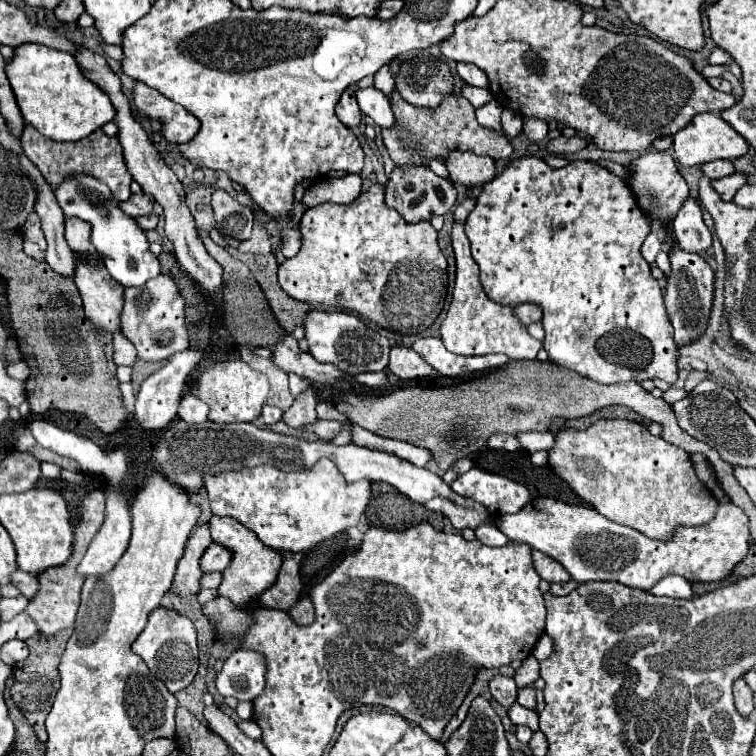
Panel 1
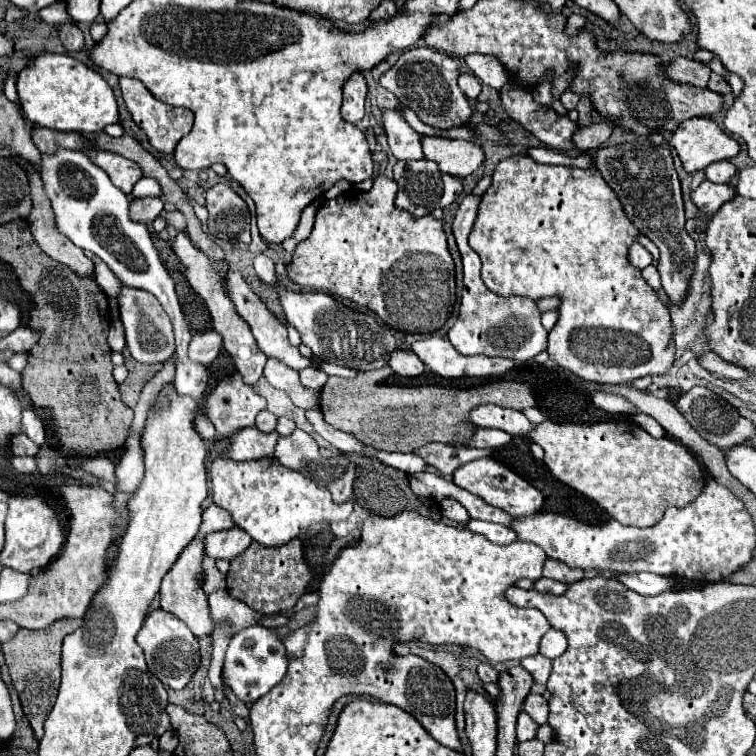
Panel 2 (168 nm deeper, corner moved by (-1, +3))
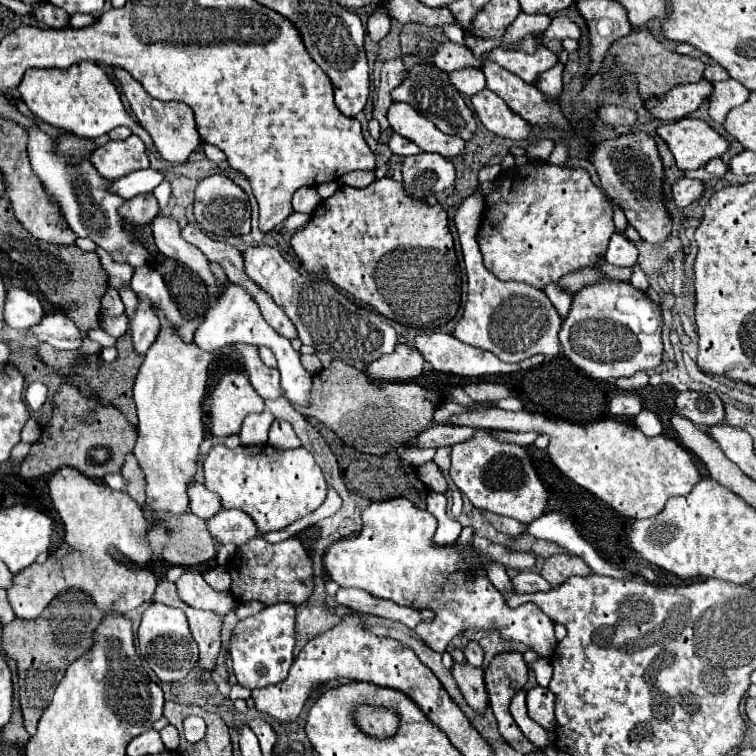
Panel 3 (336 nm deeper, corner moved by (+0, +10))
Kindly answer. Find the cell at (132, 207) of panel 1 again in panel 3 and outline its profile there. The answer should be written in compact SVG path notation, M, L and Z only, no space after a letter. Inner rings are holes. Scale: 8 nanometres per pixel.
M139 194L131 200L127 200L119 208L119 212L127 222L149 224L159 214L159 204L157 204L157 198L153 194Z

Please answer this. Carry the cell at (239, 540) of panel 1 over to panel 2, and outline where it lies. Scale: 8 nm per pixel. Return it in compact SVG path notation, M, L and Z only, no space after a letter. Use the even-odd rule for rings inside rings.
M212 503L202 511L200 531L222 531L222 529L230 529L230 527L234 527L234 521L226 509L216 507Z

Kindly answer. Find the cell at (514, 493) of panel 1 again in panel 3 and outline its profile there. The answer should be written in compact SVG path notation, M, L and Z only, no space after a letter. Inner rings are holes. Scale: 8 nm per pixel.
M485 428L477 430L475 438L453 446L449 476L475 508L511 516L523 524L541 516L547 504L547 490L541 484L527 450L523 446L491 438L491 432Z

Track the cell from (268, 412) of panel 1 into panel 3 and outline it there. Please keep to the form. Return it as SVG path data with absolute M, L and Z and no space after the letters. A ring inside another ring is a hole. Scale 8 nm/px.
M257 412L257 414L249 414L243 422L243 428L239 432L241 442L247 446L255 446L255 444L265 444L267 442L267 432L271 422L275 420L275 416L271 412Z

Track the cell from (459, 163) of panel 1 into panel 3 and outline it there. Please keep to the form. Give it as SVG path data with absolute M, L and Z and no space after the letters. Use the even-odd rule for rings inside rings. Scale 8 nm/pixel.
M393 102L387 118L393 132L409 138L425 152L437 152L449 160L465 154L465 140L439 132L431 120L425 120L425 116L417 114L417 110L405 102Z

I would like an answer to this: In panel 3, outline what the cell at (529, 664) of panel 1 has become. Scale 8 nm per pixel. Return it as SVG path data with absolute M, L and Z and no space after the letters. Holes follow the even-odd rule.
M505 652L505 654L499 654L491 660L489 668L485 670L485 684L487 684L487 692L489 692L489 704L491 704L491 710L497 718L497 724L499 724L499 734L503 736L503 740L515 748L517 752L535 752L541 750L533 744L529 744L529 740L525 740L525 736L519 732L515 720L511 718L511 712L509 712L509 704L511 704L511 698L525 688L527 684L527 674L529 674L529 666L525 664L523 656L519 652Z

